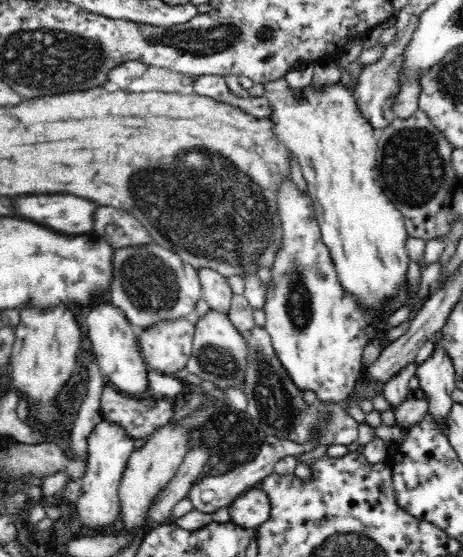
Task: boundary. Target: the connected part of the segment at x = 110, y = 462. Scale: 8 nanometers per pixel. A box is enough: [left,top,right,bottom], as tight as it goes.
[76,420,135,532]

